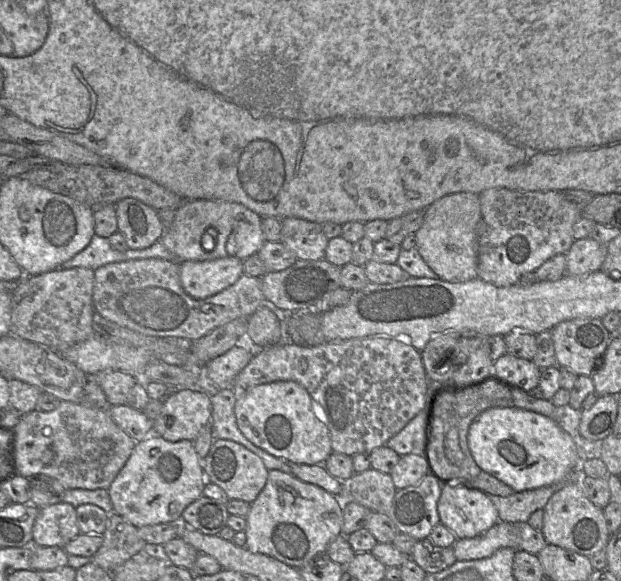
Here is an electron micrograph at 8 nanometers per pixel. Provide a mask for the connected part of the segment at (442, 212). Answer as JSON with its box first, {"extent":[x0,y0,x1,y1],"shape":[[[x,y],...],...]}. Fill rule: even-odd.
{"extent":[416,192,482,282],"shape":[[[457,192],[445,195],[425,210],[422,226],[416,235],[416,247],[438,278],[449,282],[463,282],[477,277],[479,236],[482,214],[479,195]]]}

